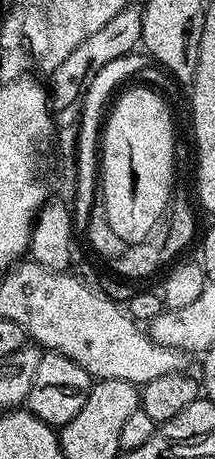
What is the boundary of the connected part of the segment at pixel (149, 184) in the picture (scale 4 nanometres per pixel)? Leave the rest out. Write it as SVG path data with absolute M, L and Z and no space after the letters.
M137 84L134 90L121 94L109 114L99 138L99 198L105 204L105 215L111 229L126 244L143 240L164 214L171 202L173 188L173 114L160 98L162 95L148 85Z

